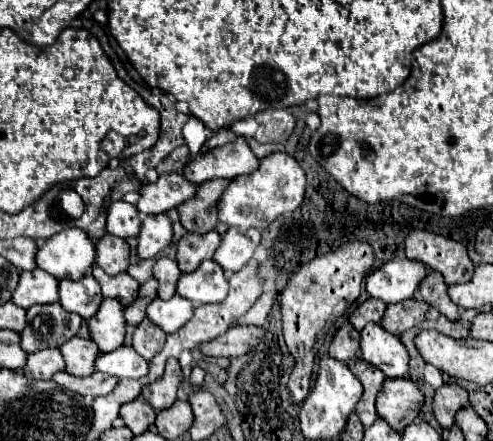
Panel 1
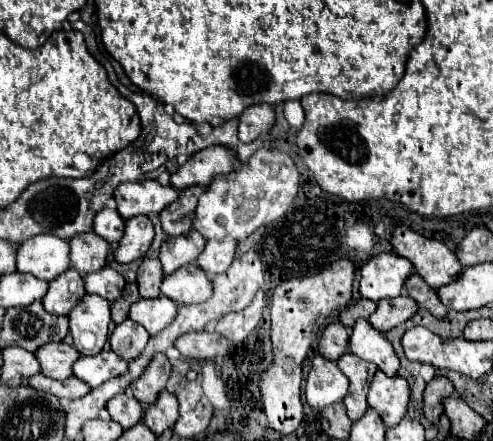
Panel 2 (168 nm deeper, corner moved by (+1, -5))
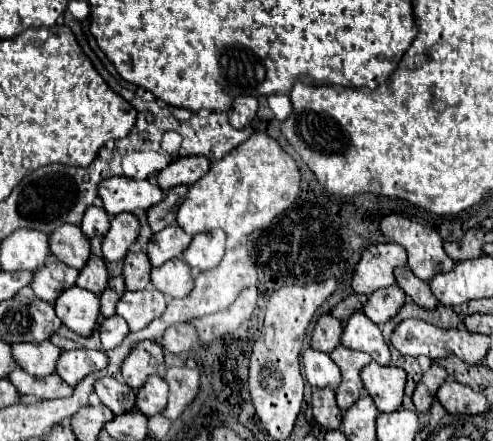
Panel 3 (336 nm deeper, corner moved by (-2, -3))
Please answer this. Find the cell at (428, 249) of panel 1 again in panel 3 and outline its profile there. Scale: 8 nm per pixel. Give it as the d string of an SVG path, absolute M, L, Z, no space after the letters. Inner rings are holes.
M399 214L381 220L381 232L389 242L401 244L409 254L409 268L421 280L431 280L441 272L453 270L455 262L445 254L441 236Z

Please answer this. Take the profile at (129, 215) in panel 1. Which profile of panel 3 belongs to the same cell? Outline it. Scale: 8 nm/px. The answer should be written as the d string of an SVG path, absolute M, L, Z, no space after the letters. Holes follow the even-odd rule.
M97 206L87 208L87 212L83 216L81 230L89 238L93 238L93 236L105 236L105 232L109 232L109 214L105 214L105 210L97 208Z

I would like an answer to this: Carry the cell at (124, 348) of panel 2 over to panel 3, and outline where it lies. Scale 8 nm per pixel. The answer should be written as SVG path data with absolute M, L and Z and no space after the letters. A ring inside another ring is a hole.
M111 316L99 326L99 334L101 334L103 350L113 350L125 340L125 334L129 334L129 328L121 316Z

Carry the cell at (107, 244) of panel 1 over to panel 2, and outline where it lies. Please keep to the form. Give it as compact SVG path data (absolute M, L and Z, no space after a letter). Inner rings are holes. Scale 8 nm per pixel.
M94 232L78 234L68 240L70 244L70 264L80 272L94 272L106 266L108 244Z

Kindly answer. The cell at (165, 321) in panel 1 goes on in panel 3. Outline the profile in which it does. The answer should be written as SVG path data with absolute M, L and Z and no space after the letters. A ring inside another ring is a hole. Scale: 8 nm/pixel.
M145 288L139 292L125 292L117 304L117 314L123 316L131 332L143 330L165 312L167 298L157 288Z

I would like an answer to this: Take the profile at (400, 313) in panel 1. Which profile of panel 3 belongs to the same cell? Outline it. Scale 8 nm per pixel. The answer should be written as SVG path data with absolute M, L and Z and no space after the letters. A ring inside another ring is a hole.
M389 286L385 290L377 290L375 294L369 296L369 302L365 304L363 312L377 324L385 324L391 320L401 306L405 304L405 292L399 286Z

